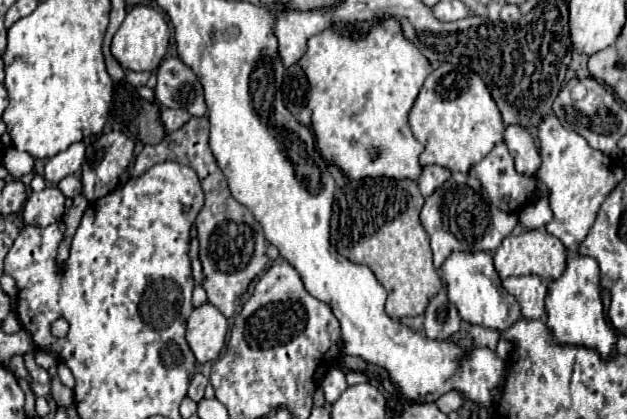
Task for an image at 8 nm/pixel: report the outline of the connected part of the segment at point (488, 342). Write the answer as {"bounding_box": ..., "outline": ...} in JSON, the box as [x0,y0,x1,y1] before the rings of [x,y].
{"bounding_box":[467,324,499,350],"outline":[[[471,324],[471,326],[467,328],[467,332],[471,334],[475,346],[487,346],[487,348],[495,350],[495,346],[497,346],[497,342],[499,342],[499,332],[497,332],[497,330],[491,330],[491,328],[483,328],[483,326]]]}

